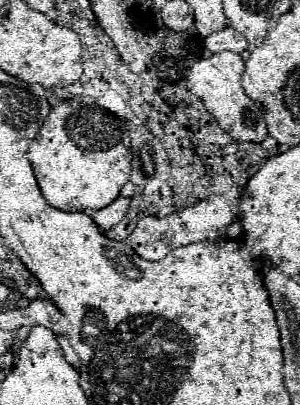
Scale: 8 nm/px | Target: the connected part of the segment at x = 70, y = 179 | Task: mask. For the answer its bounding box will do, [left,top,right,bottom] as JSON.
[29,98,131,210]

